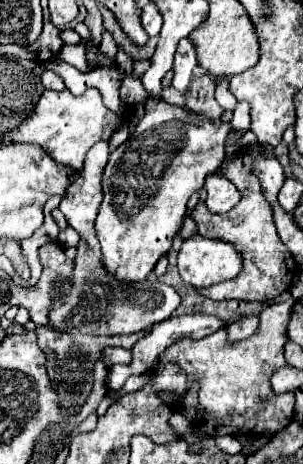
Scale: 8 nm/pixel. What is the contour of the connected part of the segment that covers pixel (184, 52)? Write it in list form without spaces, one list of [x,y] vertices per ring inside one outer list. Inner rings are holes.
[[[186,37],[178,43],[176,55],[174,55],[174,79],[172,79],[172,87],[184,95],[190,89],[190,81],[192,81],[192,69],[198,65],[196,59],[196,47],[194,43]]]

